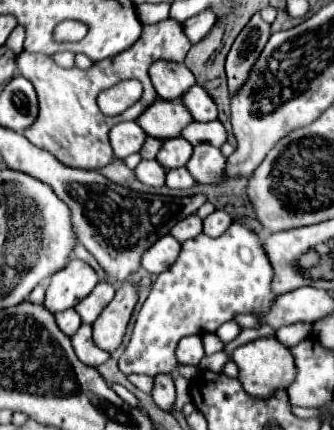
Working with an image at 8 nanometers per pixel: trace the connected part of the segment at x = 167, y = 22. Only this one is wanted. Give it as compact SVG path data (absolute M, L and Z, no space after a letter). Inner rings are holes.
M164 19L154 25L144 23L138 41L130 45L130 49L124 49L116 57L106 57L104 61L96 61L86 71L78 67L64 69L64 67L58 67L48 55L22 51L18 61L20 75L34 85L38 95L38 117L28 129L24 129L24 137L36 147L52 153L64 165L80 167L80 169L96 169L96 167L108 165L114 159L110 143L108 143L108 131L112 129L112 125L122 121L134 121L156 99L156 89L152 87L148 77L148 67L152 65L152 61L166 59L166 61L180 63L188 55L190 47L192 43L184 35L182 23L174 19ZM124 79L138 79L144 85L142 97L130 109L126 109L124 113L116 117L102 115L96 105L96 95L102 89L108 89Z

